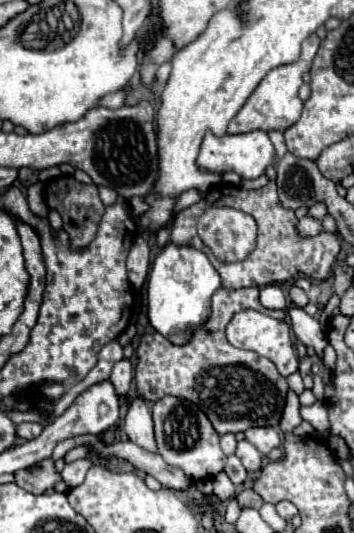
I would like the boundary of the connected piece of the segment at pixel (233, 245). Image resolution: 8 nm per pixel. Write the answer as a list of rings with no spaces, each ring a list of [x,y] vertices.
[[[207,208],[197,220],[199,238],[223,262],[239,262],[255,248],[257,224],[235,208]]]

